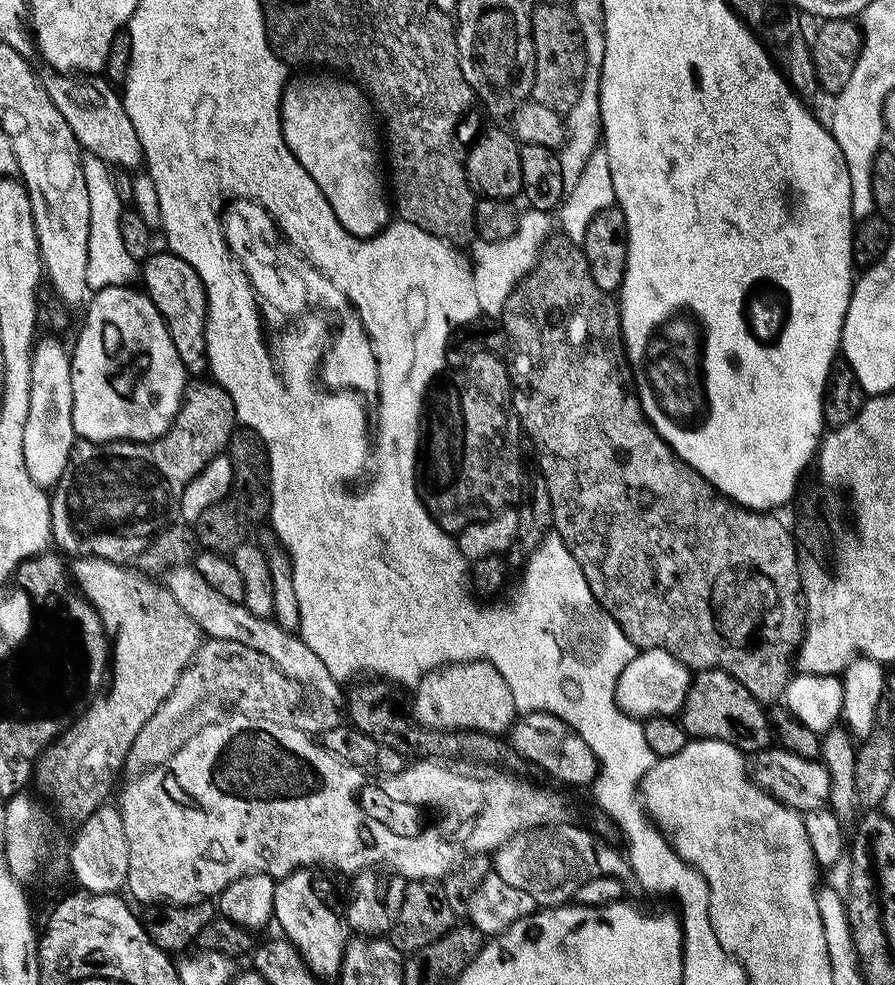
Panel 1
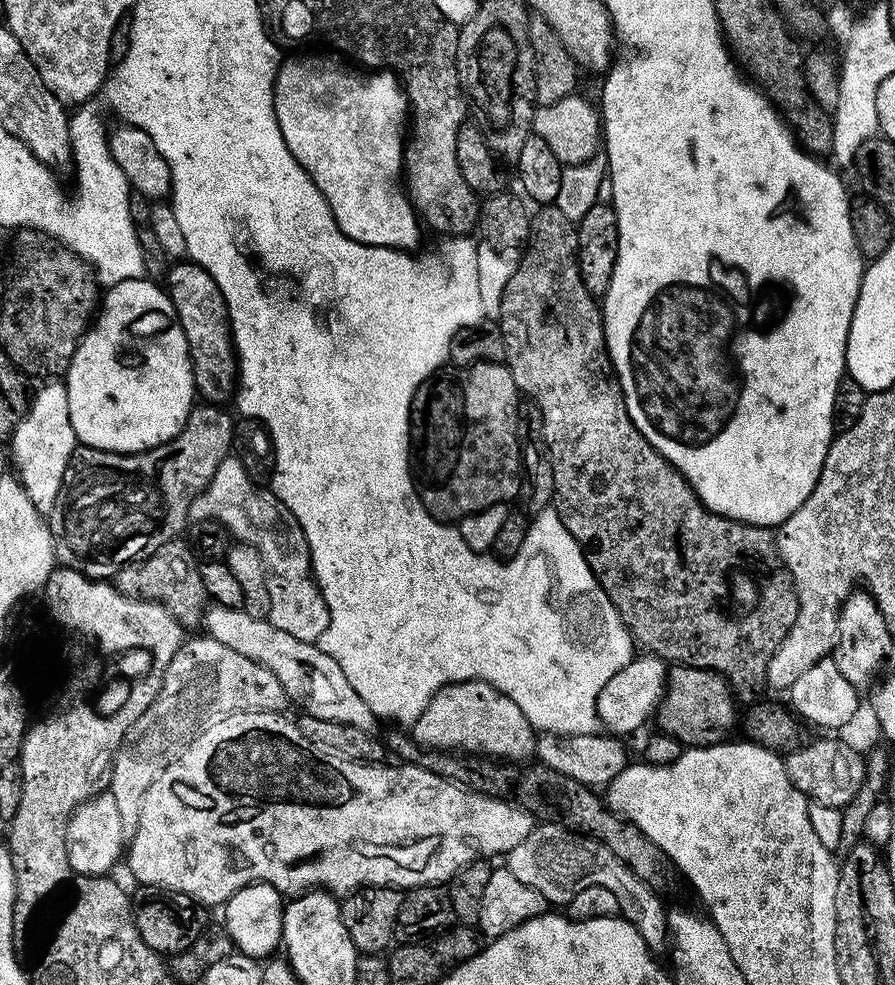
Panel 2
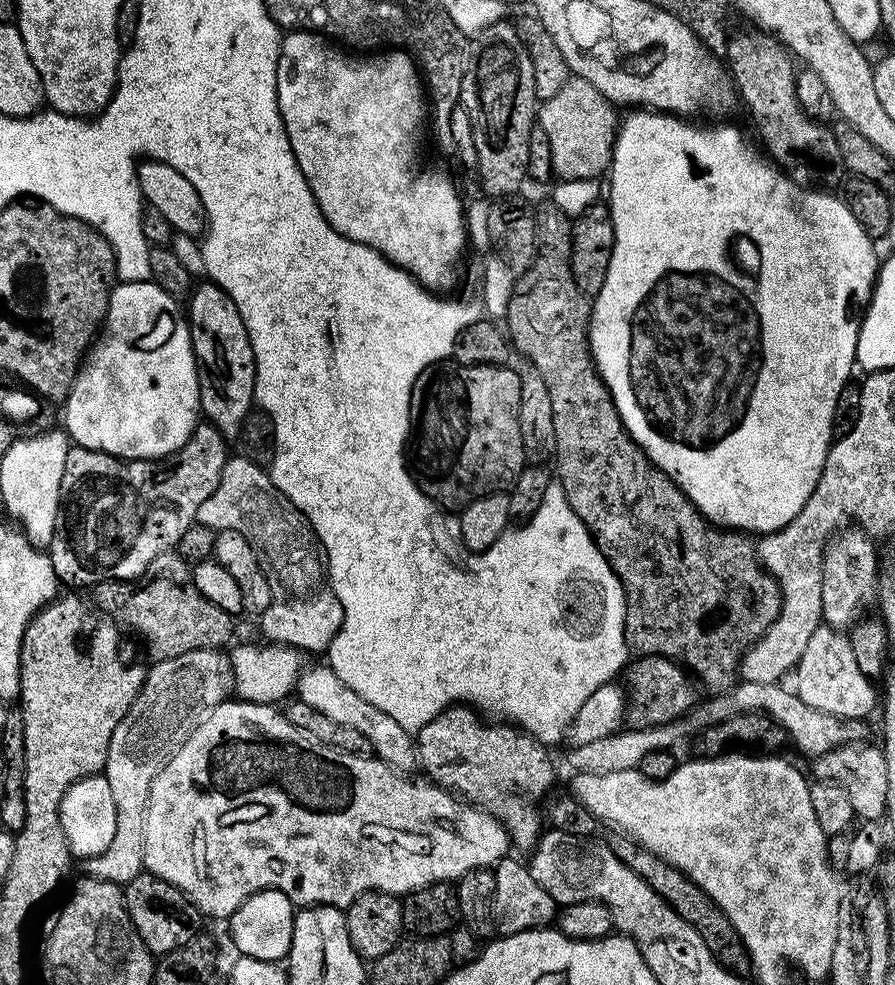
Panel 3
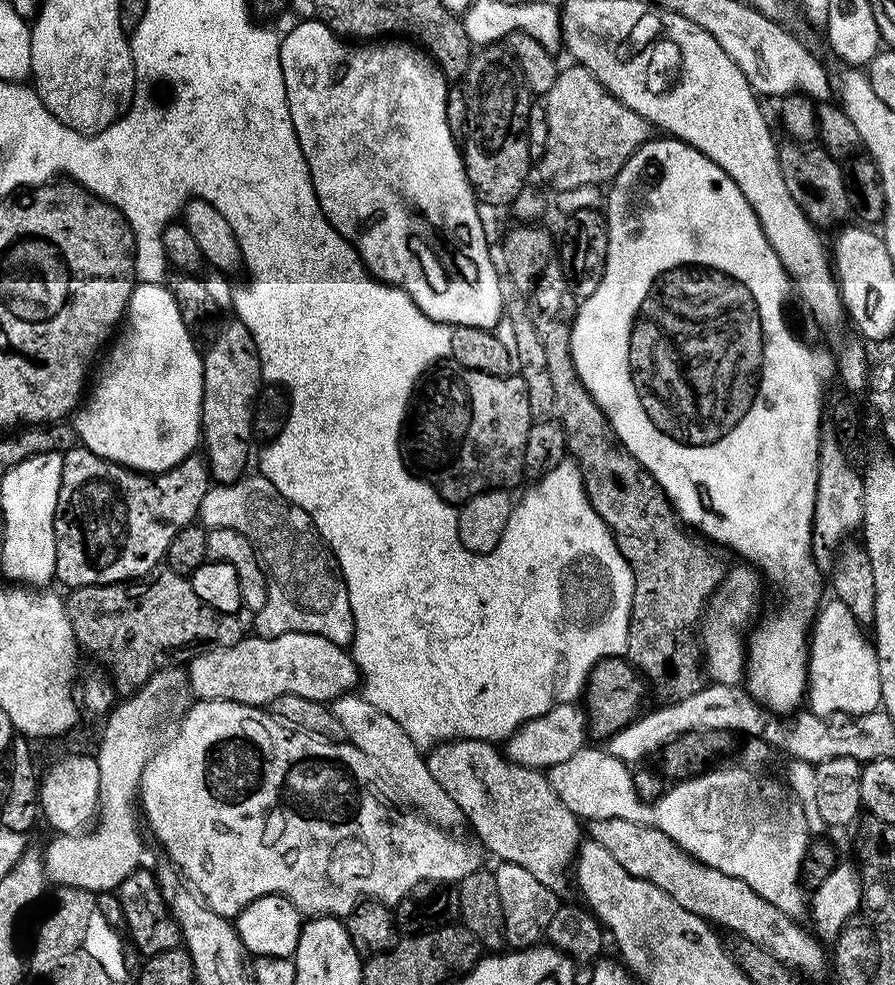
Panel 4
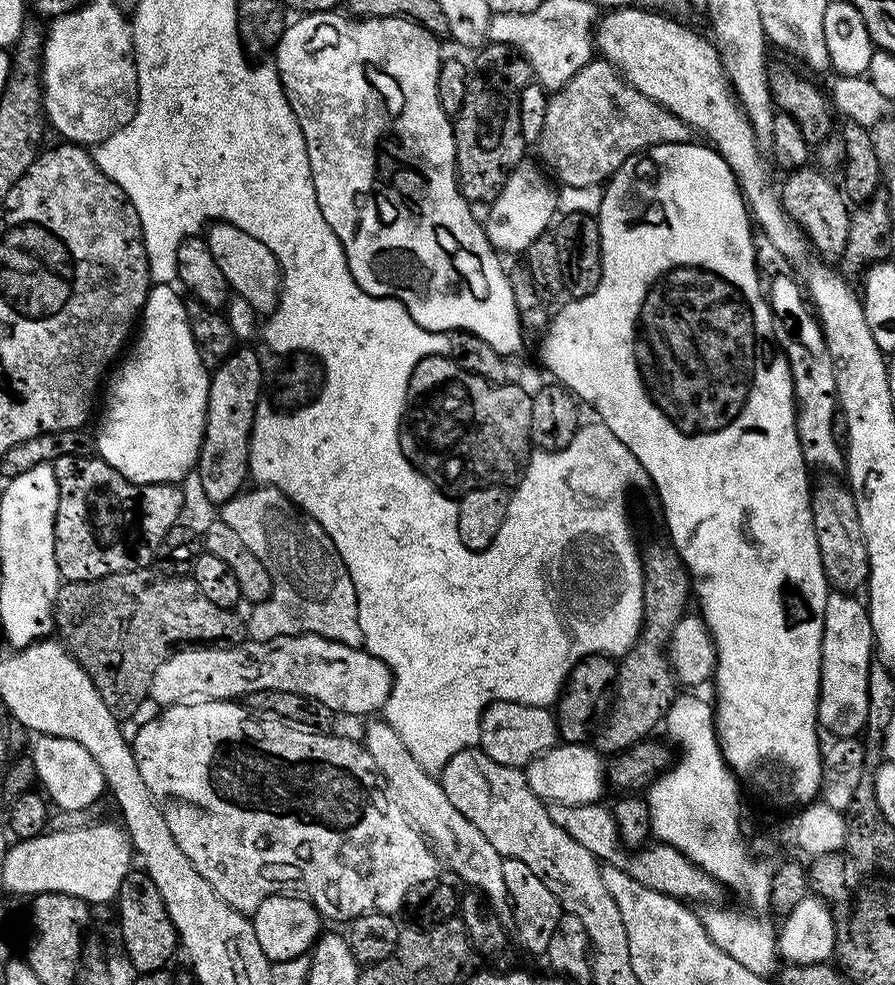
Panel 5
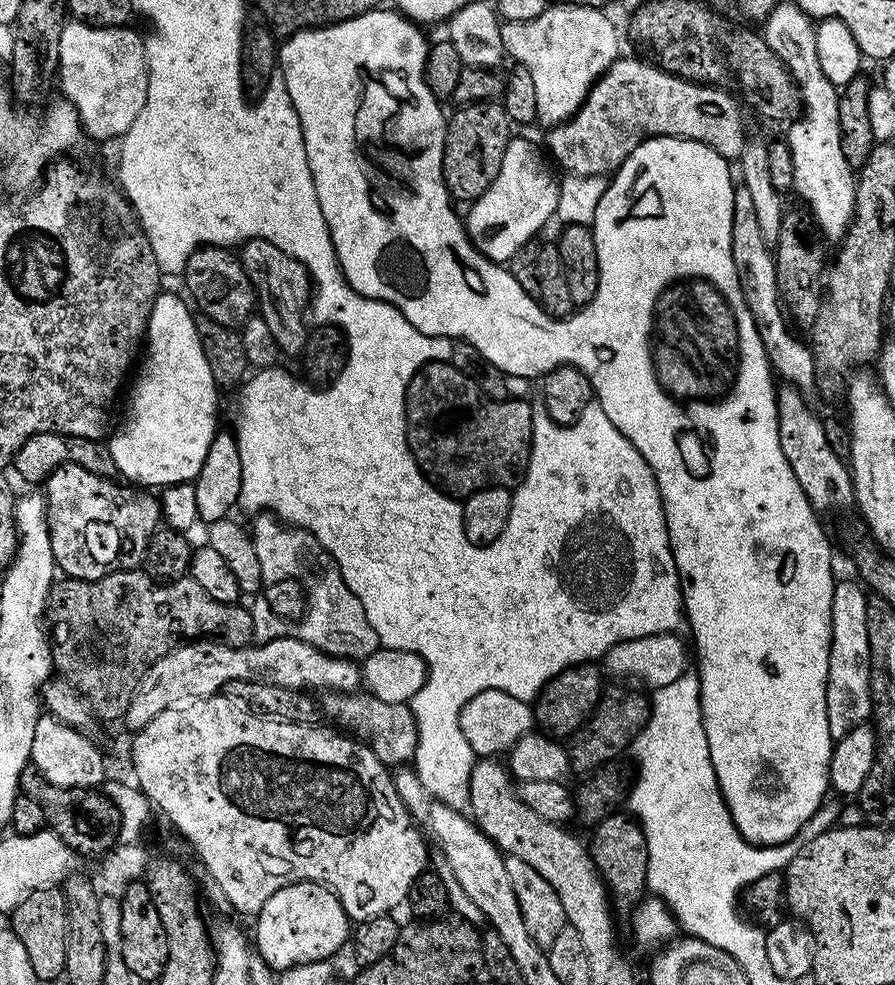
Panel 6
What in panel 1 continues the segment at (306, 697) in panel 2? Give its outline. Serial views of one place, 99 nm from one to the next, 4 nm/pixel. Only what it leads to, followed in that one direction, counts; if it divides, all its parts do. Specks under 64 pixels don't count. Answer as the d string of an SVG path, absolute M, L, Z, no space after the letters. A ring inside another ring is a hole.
M180 564L176 568L169 568L166 586L170 594L174 594L178 606L182 606L182 610L186 610L190 618L194 618L205 637L242 642L242 646L250 646L250 650L266 654L266 658L270 658L270 662L274 662L274 666L278 666L278 670L282 670L286 678L290 678L301 688L309 693L317 692L321 701L336 702L339 696L341 699L341 685L330 674L330 670L326 670L322 658L318 658L318 654L314 654L314 650L310 650L310 646L306 646L306 642L296 632L287 632L275 619L255 616L243 604L235 604L230 602L230 598L222 598L222 594L218 594L218 590L214 590L214 586L210 586L210 582L202 578L202 574L198 574L195 566Z

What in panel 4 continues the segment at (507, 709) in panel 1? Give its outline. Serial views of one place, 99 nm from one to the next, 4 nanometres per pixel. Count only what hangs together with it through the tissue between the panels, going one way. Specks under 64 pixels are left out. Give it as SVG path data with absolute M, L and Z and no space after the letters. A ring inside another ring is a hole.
M445 740L427 753L428 769L434 774L434 782L458 802L460 813L469 825L472 823L477 838L481 840L479 843L485 849L488 847L497 856L497 861L522 866L522 870L530 870L538 882L560 890L564 884L564 871L567 868L569 871L575 861L582 840L581 821L565 806L562 798L558 798L543 771L514 764L501 749L499 752L496 748L499 747L495 743L486 740Z

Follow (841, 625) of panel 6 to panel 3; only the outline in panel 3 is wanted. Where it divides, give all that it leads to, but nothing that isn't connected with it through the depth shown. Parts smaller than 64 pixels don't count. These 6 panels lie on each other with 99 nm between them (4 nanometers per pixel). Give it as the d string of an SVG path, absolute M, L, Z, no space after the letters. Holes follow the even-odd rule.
M827 626L814 630L814 634L810 636L810 642L806 642L806 650L802 650L802 658L796 664L795 676L794 691L800 695L802 702L806 702L806 706L814 706L826 714L834 714L847 720L864 720L871 714L875 704L877 707L878 692L872 689L873 681L870 677L862 674L862 670L858 670L858 661L854 658L851 639L843 631Z

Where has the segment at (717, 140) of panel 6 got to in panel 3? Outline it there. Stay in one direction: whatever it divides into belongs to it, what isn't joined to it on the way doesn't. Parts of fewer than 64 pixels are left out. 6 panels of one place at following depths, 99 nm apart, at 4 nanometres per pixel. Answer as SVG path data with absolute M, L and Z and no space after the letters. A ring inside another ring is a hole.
M572 76L554 94L554 98L543 101L538 108L538 127L550 142L550 158L553 173L563 180L596 180L609 171L612 162L612 145L618 131L617 109L590 82L581 76Z

